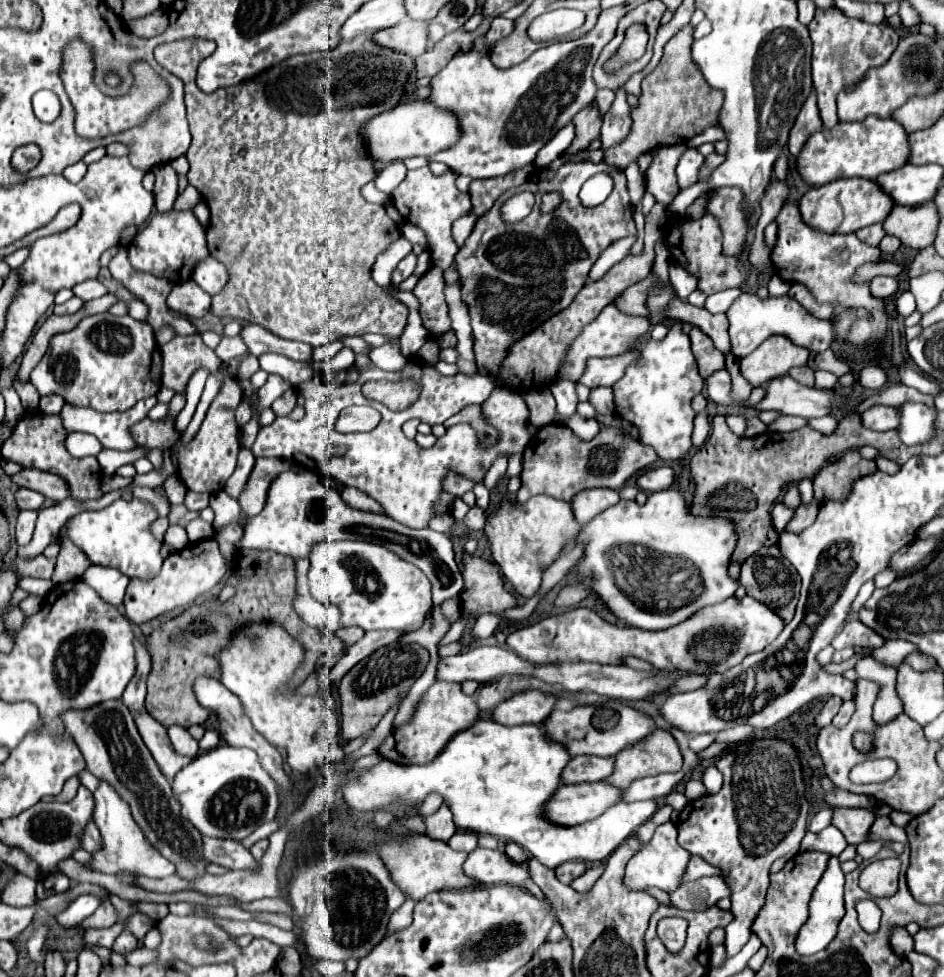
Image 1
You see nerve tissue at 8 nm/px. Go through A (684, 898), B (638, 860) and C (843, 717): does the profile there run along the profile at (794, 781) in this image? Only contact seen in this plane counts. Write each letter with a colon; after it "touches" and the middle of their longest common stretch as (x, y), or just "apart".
A: touches (727, 885)
B: touches (677, 832)
C: apart

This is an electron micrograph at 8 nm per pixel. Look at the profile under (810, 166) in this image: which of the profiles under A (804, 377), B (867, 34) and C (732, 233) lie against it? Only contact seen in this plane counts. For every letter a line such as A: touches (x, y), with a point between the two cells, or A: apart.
A: apart
B: touches (831, 127)
C: apart

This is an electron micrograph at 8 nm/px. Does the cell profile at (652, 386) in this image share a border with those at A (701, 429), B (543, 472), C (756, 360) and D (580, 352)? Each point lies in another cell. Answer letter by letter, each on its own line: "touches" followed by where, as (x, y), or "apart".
A: touches (692, 431)
B: touches (649, 446)
C: apart
D: touches (636, 341)

